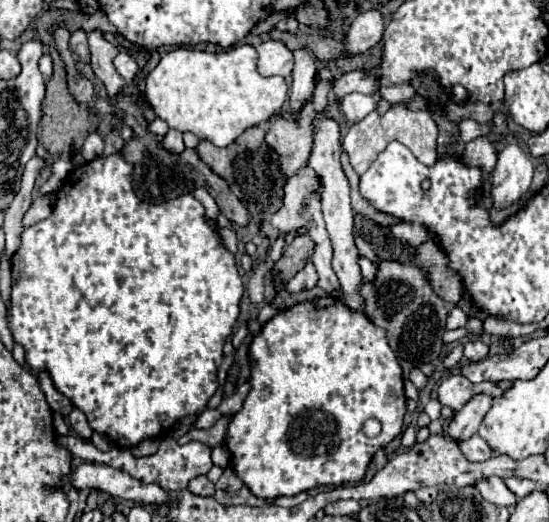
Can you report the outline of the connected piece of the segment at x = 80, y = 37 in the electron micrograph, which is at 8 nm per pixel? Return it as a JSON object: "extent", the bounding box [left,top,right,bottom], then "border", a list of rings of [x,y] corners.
{"extent":[70,29,90,63],"border":[[[78,29],[78,31],[72,33],[72,37],[70,37],[70,51],[76,53],[78,61],[82,61],[82,63],[88,63],[90,61],[88,43],[86,43],[86,31]]]}

